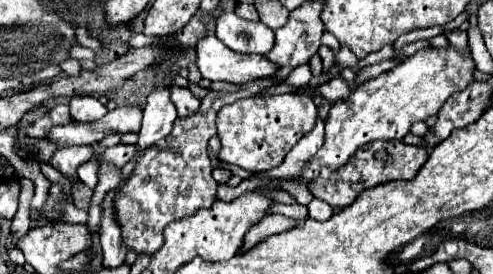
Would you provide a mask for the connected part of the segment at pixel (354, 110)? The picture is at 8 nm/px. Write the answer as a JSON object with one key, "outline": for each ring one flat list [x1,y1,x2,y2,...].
{"outline":[[454,45,428,47,412,57,406,57,392,71,360,85,352,91,348,101,338,101,332,105,326,123,326,141,310,165,306,165,304,175,298,181,308,185,312,179,316,179,320,167,342,167,362,145,368,145,376,139,402,139,410,131,412,123,426,121,430,115,436,115,452,93,466,89,474,81,474,71,476,63,470,53,462,55]]}

